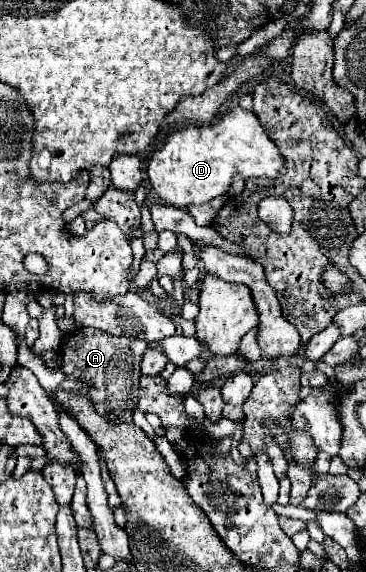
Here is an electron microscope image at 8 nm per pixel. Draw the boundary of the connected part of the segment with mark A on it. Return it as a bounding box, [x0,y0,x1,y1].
[58,328,148,422]

